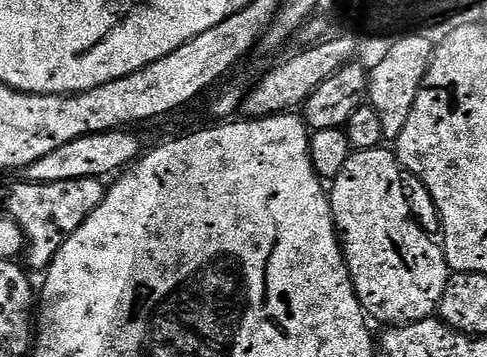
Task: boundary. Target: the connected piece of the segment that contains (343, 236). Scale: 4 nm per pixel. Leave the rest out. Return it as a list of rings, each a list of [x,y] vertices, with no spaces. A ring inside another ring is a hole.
[[[389,147],[376,150],[351,151],[344,170],[336,174],[329,185],[332,218],[338,231],[338,242],[352,278],[352,286],[362,304],[362,311],[371,321],[379,320],[382,326],[415,324],[417,320],[429,320],[438,311],[440,298],[444,298],[444,286],[452,274],[446,262],[445,251],[437,239],[433,240],[410,213],[410,200],[402,185],[404,169],[398,157]]]

